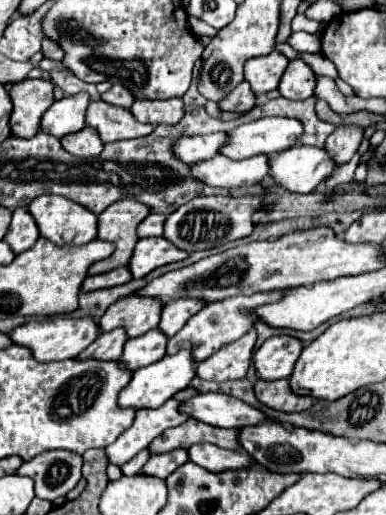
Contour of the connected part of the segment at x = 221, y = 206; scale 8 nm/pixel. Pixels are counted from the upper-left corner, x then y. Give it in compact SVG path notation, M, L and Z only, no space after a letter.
M197 196L167 216L163 236L185 252L209 250L209 248L221 246L223 242L231 242L231 240L249 236L253 232L251 216L255 210L261 208L261 204L263 200L255 196L243 196L243 198Z

